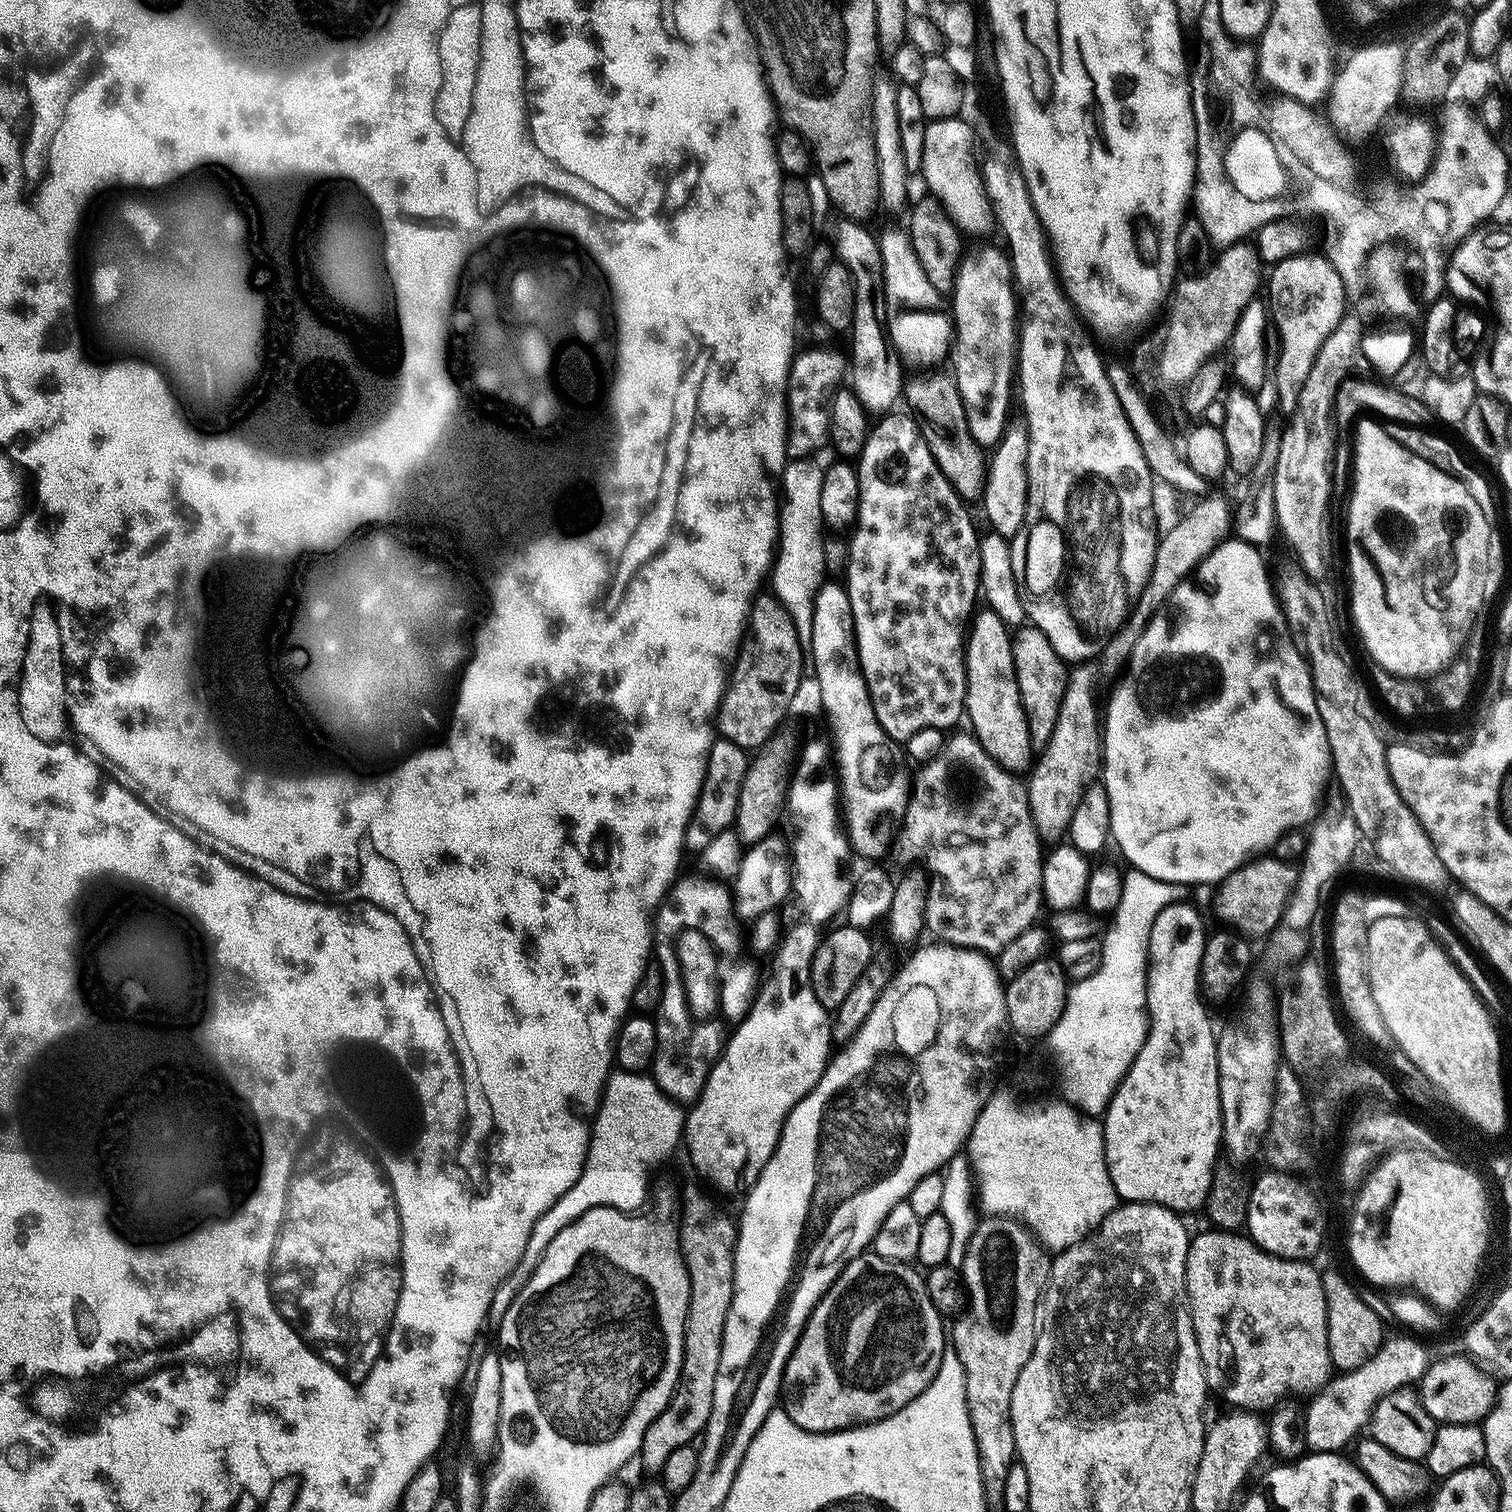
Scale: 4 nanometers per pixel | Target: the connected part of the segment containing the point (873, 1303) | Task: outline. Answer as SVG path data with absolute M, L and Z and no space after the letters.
M865 1250L844 1265L838 1278L826 1290L826 1294L816 1303L816 1309L810 1314L805 1322L802 1334L790 1354L790 1358L784 1367L784 1382L782 1385L782 1408L788 1413L788 1417L798 1426L802 1426L806 1432L840 1432L844 1428L854 1428L862 1424L870 1424L874 1420L885 1420L892 1416L902 1406L915 1404L918 1394L930 1386L934 1374L938 1374L938 1366L942 1362L942 1354L946 1347L946 1320L940 1311L930 1302L930 1294L926 1290L926 1282L921 1273L912 1269L911 1263L899 1264L893 1260L882 1258L877 1252Z

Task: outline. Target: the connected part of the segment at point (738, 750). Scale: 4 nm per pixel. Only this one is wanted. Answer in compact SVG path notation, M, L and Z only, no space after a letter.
M723 738L713 739L706 762L702 790L698 794L696 809L692 812L692 820L688 823L684 835L684 847L689 853L703 853L718 834L729 831L735 825L738 798L742 790L742 782L746 778L749 759L749 753L742 746Z

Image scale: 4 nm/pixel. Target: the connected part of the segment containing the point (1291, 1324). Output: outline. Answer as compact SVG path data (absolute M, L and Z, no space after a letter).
M1211 1231L1191 1237L1184 1279L1188 1287L1188 1308L1192 1311L1192 1329L1196 1332L1209 1389L1240 1410L1272 1410L1283 1401L1280 1399L1284 1395L1319 1393L1334 1372L1328 1353L1326 1294L1322 1290L1321 1273L1315 1272L1311 1263L1264 1252L1239 1231Z

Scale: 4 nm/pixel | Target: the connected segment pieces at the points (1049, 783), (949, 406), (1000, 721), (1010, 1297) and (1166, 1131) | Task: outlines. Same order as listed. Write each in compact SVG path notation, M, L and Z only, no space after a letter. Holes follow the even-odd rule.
M1080 662L1069 671L1068 686L1062 698L1054 734L1048 739L1047 744L1043 745L1041 752L1044 753L1041 756L1039 753L1026 780L1032 824L1036 827L1037 836L1048 846L1055 846L1067 837L1068 827L1074 818L1074 810L1078 810L1078 802L1082 802L1082 794L1102 772L1102 728L1099 724L1100 716L1096 714L1096 672L1092 666L1091 663Z
M940 374L929 375L932 377L926 380L909 379L904 386L903 399L905 401L908 399L909 406L916 408L915 415L918 417L922 438L926 442L926 446L930 446L930 454L934 454L934 462L938 462L942 474L946 474L950 486L954 486L954 490L960 495L961 500L965 502L979 501L983 497L984 484L988 480L988 460L985 449L981 448L978 442L974 442L974 434L970 434L970 422L966 422L966 410L960 397L960 391L956 388L955 379L949 375L948 377L936 375Z
M991 610L983 611L977 611L971 617L970 627L966 632L966 655L964 657L964 667L968 673L968 692L964 696L966 720L972 723L971 731L986 750L986 754L994 758L994 762L1001 764L1007 772L1024 774L1033 767L1034 745L1030 738L1030 730L1026 726L1026 714L1020 705L1010 628L1002 622L1002 618L998 618L998 614L994 614Z
M988 1216L981 1219L973 1236L969 1240L962 1265L964 1283L968 1285L969 1305L966 1311L950 1328L950 1347L958 1354L962 1370L966 1370L966 1402L968 1417L974 1430L976 1449L980 1455L980 1474L982 1486L992 1484L992 1488L1006 1490L1006 1474L1017 1459L1010 1402L1014 1394L1014 1382L1022 1374L1022 1366L1030 1362L1030 1354L1036 1345L1036 1326L1038 1323L1038 1305L1042 1299L1048 1271L1052 1260L1043 1244L1024 1227L1021 1221L1007 1216ZM1000 1476L1000 1484L992 1480Z
M1177 902L1166 906L1154 918L1154 926L1150 926L1150 938L1148 939L1148 989L1146 990L1146 1002L1148 1003L1148 1037L1144 1040L1142 1050L1138 1050L1138 1058L1130 1066L1125 1074L1123 1082L1112 1095L1112 1101L1108 1104L1108 1111L1102 1117L1104 1130L1104 1156L1108 1160L1108 1173L1116 1187L1117 1197L1124 1202L1147 1202L1160 1204L1163 1208L1170 1208L1177 1214L1184 1212L1196 1212L1208 1203L1208 1194L1212 1191L1212 1173L1217 1171L1216 1155L1222 1152L1221 1141L1221 1111L1219 1096L1219 1072L1217 1050L1217 1033L1213 1030L1212 1020L1208 1017L1205 1001L1200 991L1200 963L1202 962L1202 950L1206 939L1204 932L1204 920L1200 912L1189 902Z

